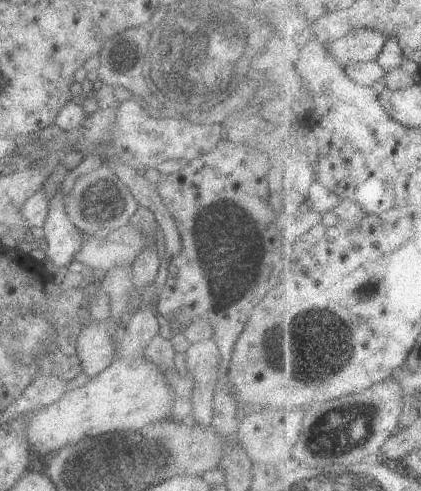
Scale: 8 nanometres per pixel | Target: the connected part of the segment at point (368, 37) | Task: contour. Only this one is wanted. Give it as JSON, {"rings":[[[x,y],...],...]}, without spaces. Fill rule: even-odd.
{"rings":[[[357,29],[347,37],[329,43],[329,53],[337,55],[341,65],[347,67],[353,63],[379,59],[385,43],[387,43],[387,37],[383,33],[373,29]]]}

